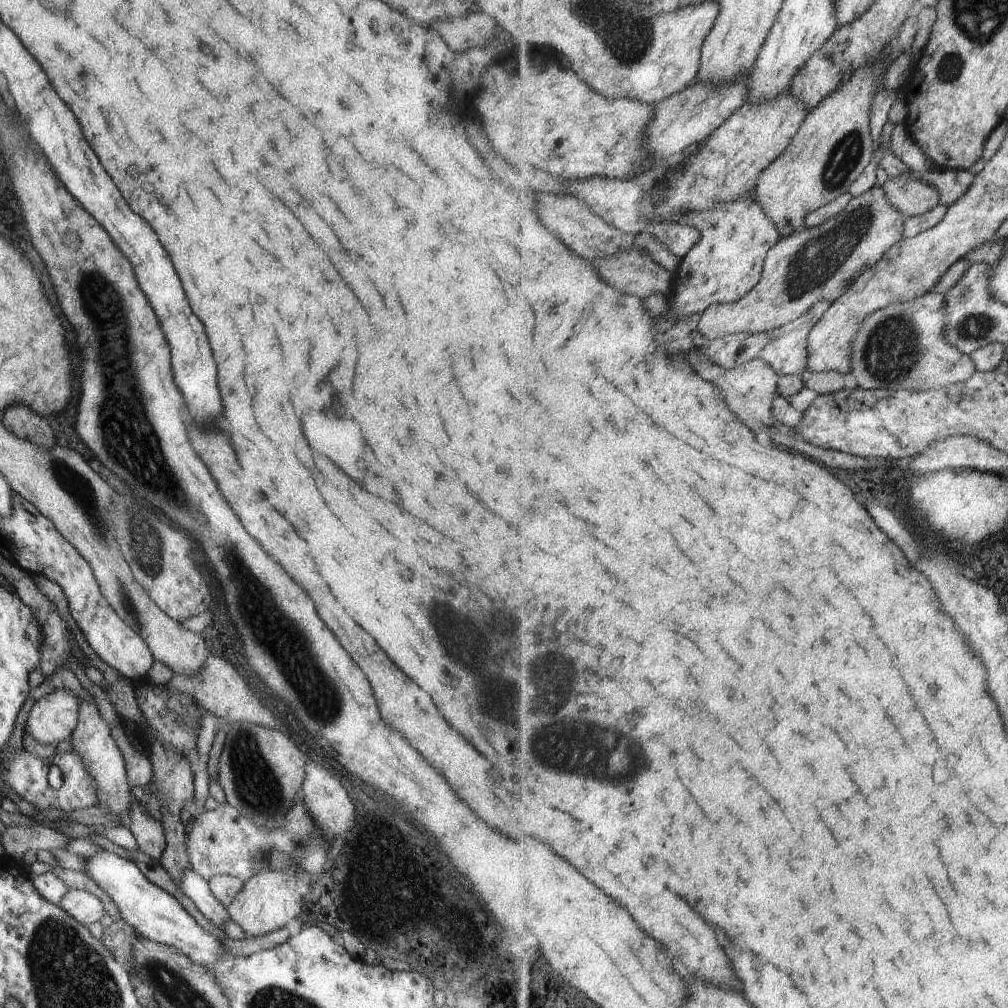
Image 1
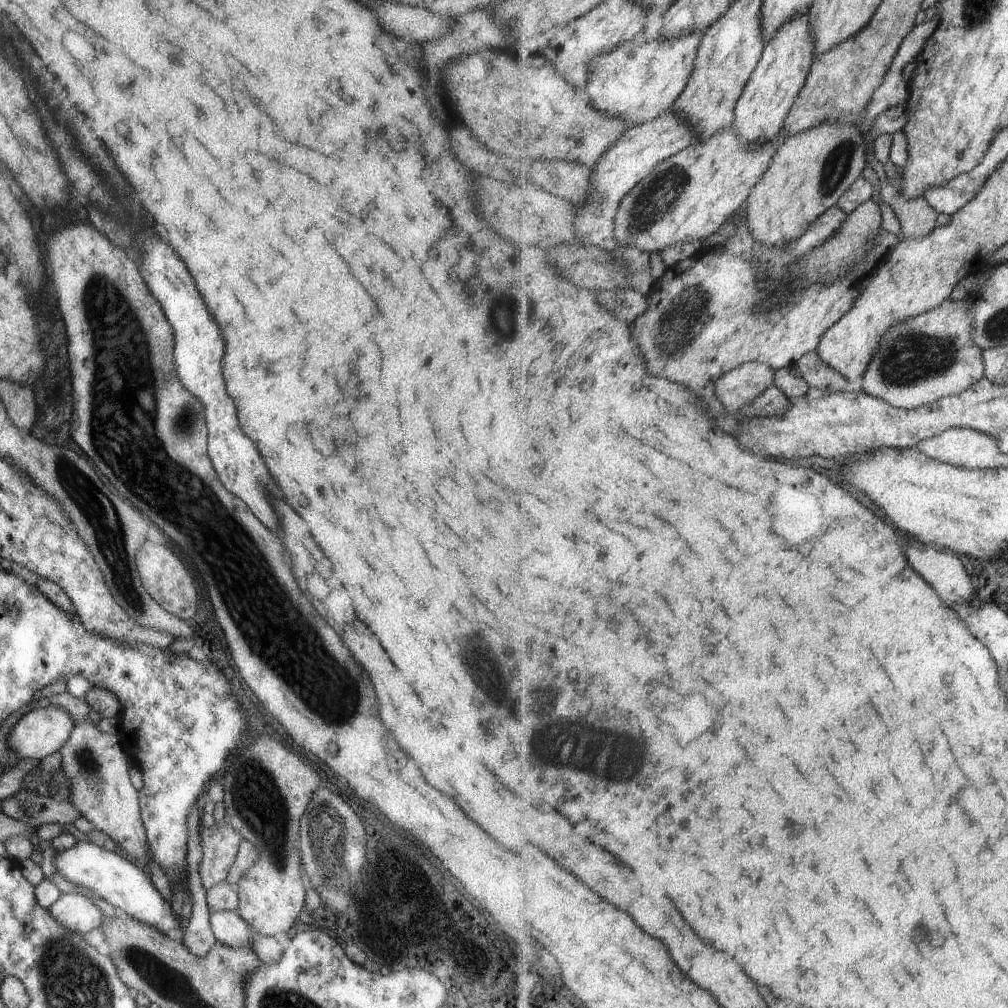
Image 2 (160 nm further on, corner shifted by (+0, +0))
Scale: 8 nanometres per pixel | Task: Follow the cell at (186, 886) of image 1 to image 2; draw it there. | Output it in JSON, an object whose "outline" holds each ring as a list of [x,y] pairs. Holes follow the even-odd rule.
{"outline":[[[209,911],[208,923],[214,934],[214,940],[229,948],[251,950],[250,936],[252,928],[236,912]]]}

